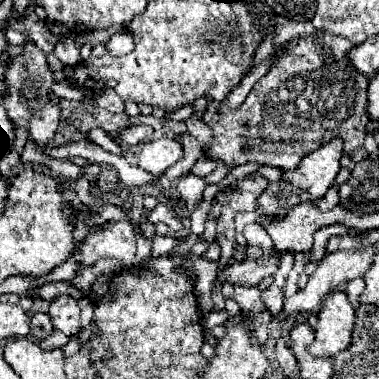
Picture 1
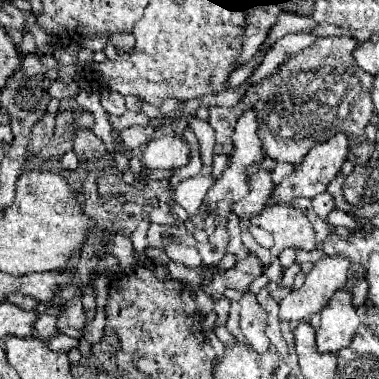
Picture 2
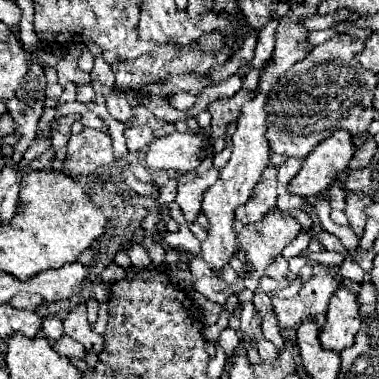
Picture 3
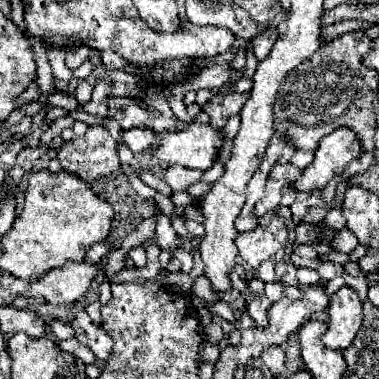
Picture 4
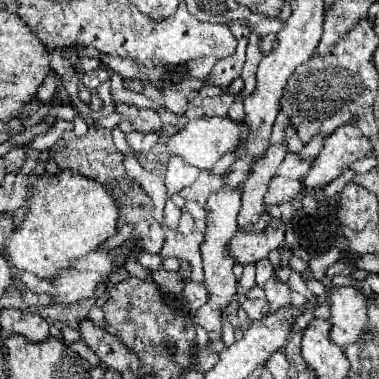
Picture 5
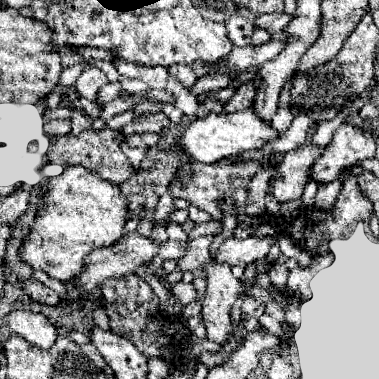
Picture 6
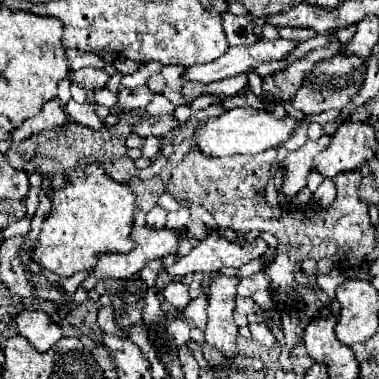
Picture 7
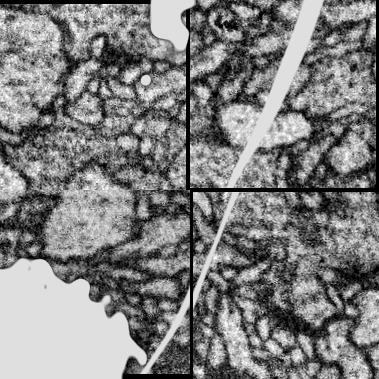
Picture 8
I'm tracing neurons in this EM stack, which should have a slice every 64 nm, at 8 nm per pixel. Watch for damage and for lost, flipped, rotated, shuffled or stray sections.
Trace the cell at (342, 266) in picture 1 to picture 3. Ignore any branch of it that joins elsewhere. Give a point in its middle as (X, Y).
(313, 299)

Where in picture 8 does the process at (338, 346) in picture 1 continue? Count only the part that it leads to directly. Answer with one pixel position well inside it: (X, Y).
(378, 307)

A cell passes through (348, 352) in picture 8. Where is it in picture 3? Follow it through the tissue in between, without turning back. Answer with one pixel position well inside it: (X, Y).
(324, 367)

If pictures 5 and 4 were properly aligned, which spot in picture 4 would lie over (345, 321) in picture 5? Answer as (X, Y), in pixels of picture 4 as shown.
(345, 321)

